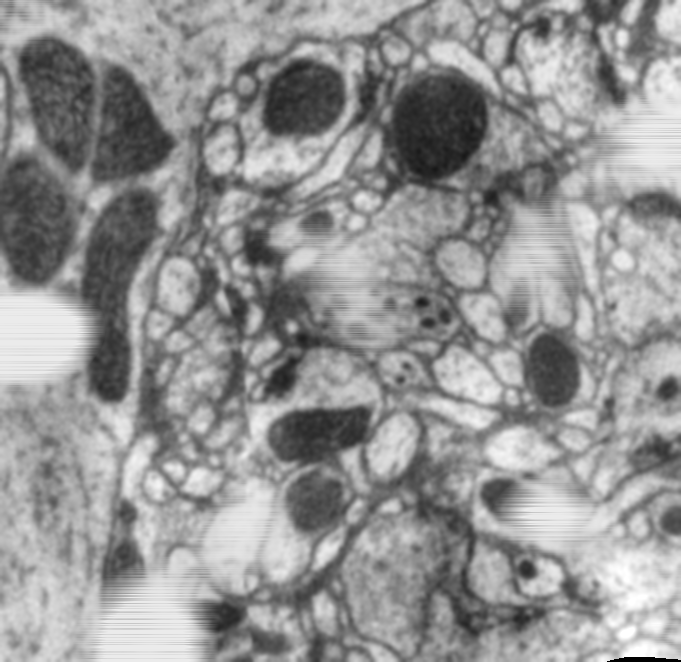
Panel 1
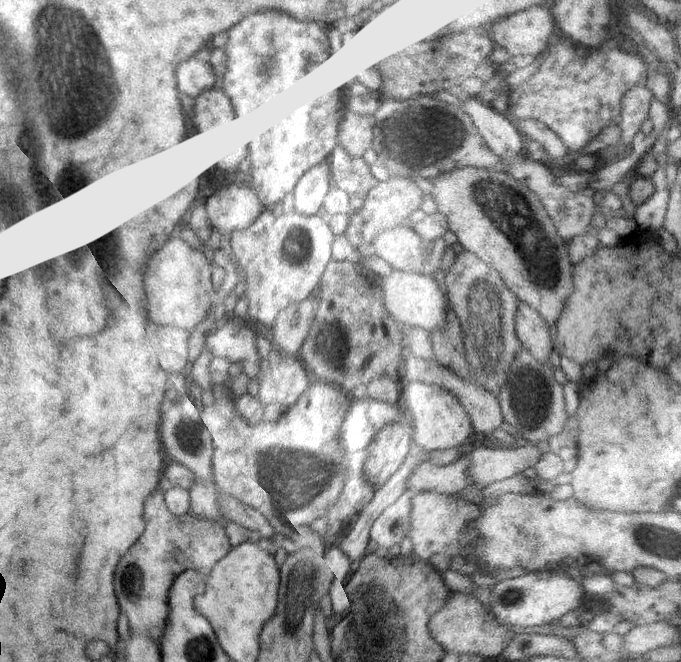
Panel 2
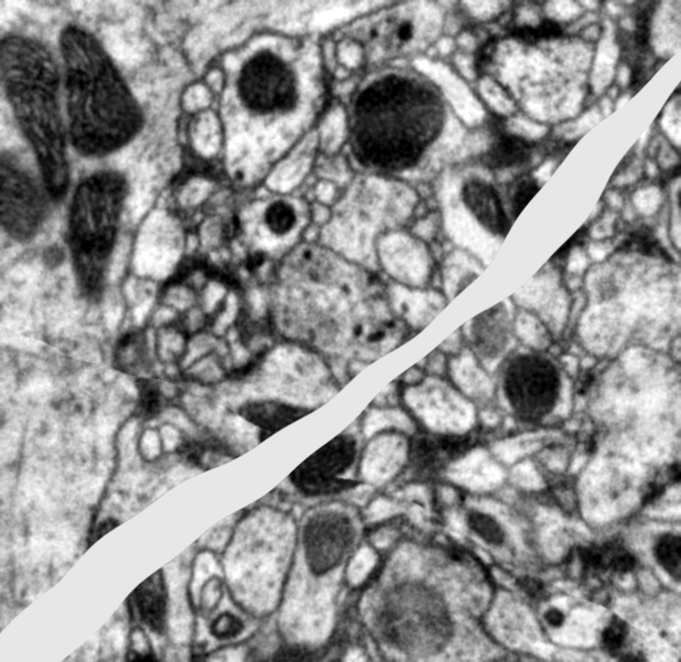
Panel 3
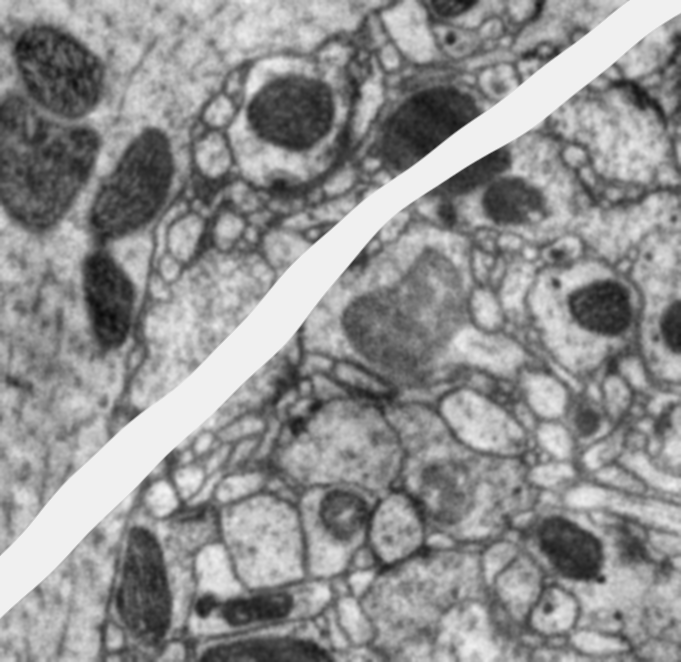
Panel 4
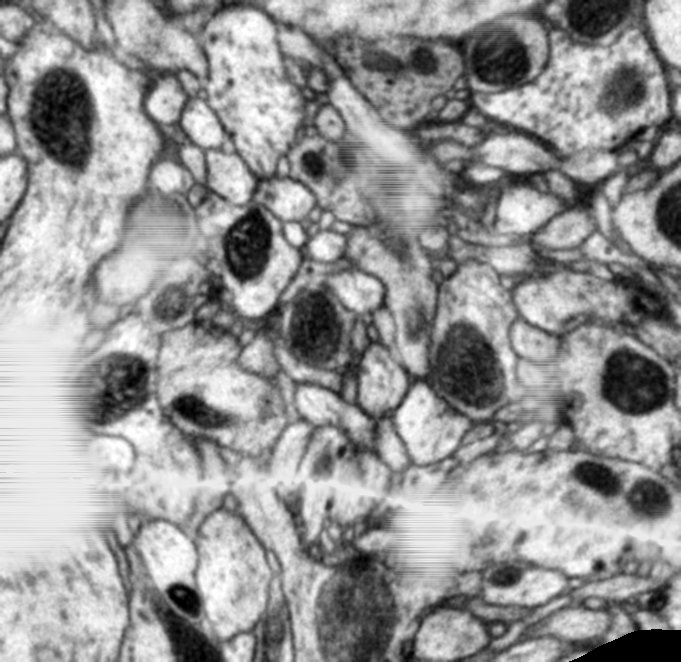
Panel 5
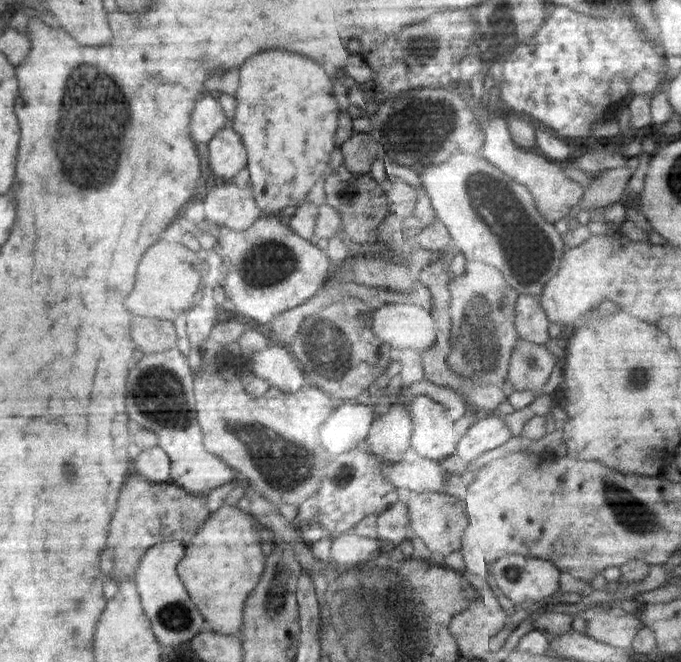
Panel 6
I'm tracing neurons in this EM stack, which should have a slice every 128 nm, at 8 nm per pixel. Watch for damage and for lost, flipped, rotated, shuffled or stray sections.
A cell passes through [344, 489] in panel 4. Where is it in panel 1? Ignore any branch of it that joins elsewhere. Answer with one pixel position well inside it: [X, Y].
[311, 499]

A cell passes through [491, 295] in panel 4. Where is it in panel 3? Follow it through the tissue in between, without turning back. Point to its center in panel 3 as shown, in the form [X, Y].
[406, 259]

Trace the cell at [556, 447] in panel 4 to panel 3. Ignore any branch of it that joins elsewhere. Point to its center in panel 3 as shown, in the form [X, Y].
[478, 385]

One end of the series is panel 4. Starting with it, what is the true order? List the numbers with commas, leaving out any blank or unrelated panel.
4, 1, 3, 2, 6, 5

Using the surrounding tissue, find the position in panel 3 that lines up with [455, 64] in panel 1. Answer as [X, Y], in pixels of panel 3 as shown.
[420, 64]

